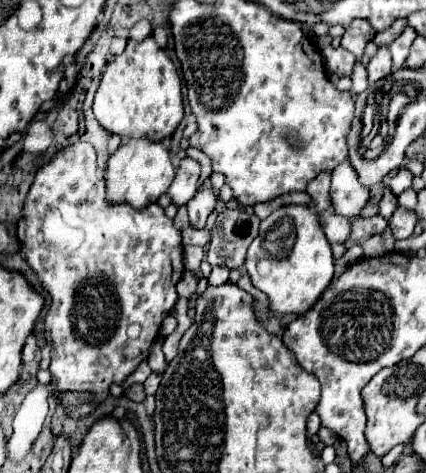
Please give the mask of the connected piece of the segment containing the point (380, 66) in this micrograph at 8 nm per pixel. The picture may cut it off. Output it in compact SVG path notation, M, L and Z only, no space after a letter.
M388 46L378 48L378 52L370 58L366 70L368 70L370 84L374 84L376 80L380 80L380 78L384 78L384 76L388 76L392 72L392 56L388 52Z

